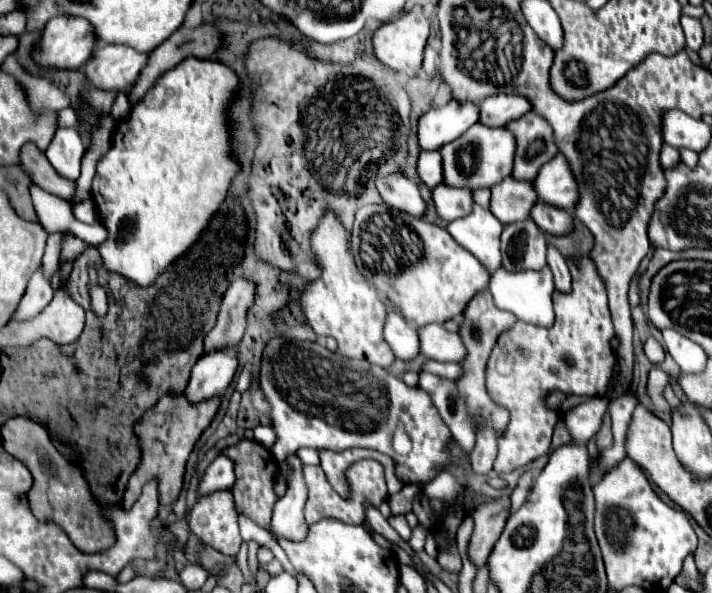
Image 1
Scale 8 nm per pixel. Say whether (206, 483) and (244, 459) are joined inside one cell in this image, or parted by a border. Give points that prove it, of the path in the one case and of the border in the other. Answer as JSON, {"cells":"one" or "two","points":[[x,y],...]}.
{"cells":"two","points":[[221,454],[230,457],[232,459],[232,462],[234,463],[235,482],[233,483],[233,486],[229,489]]}

